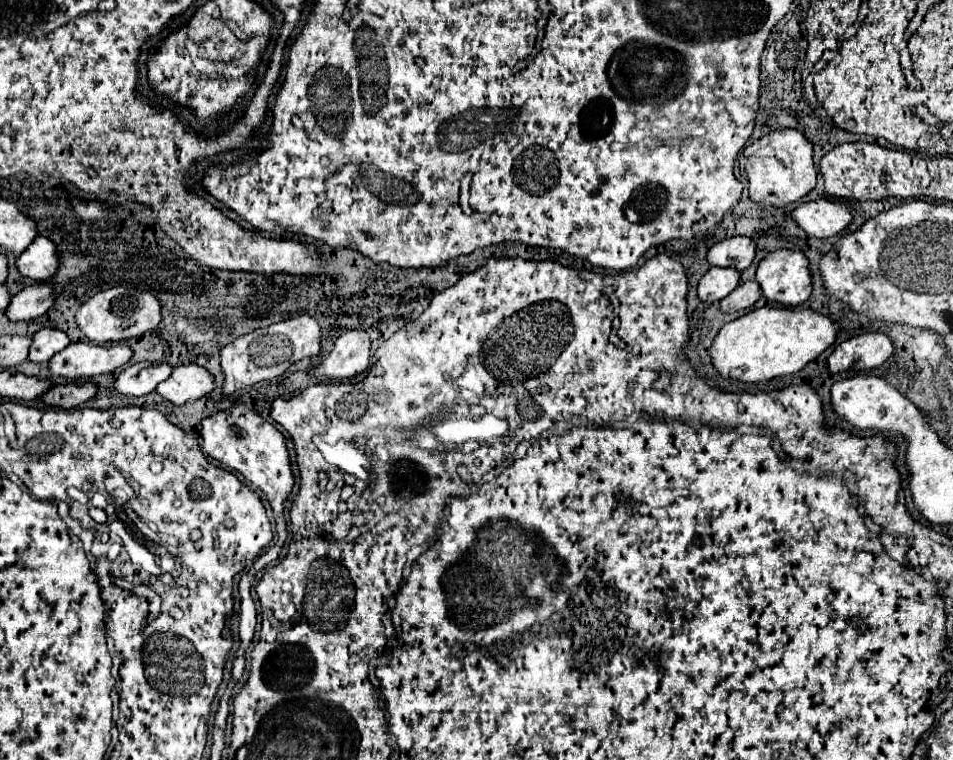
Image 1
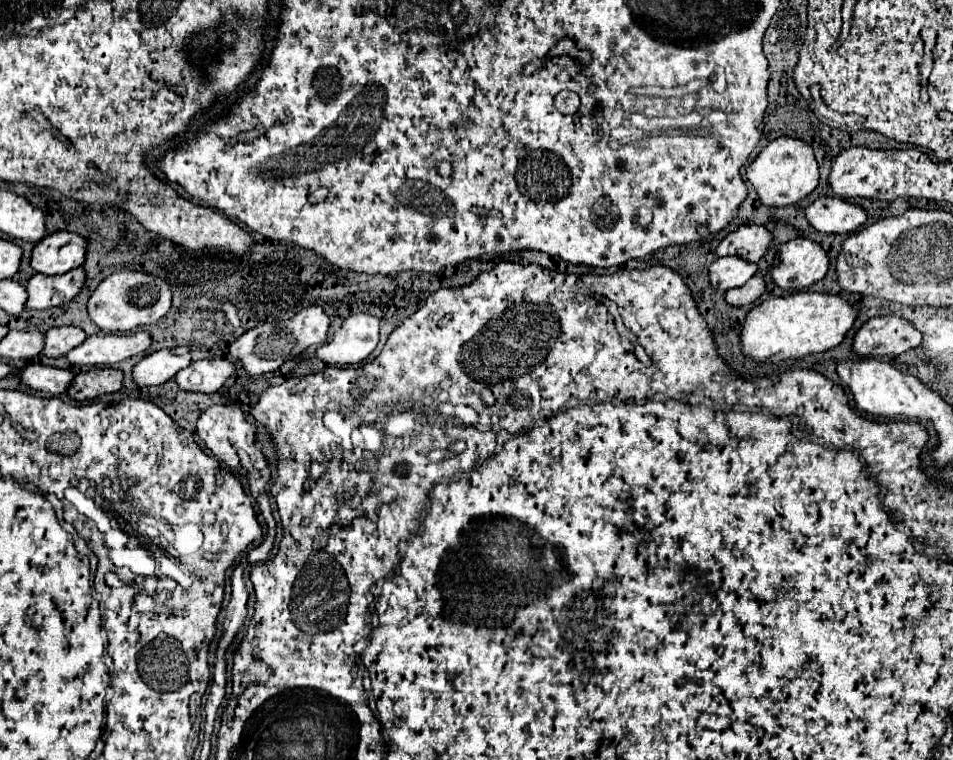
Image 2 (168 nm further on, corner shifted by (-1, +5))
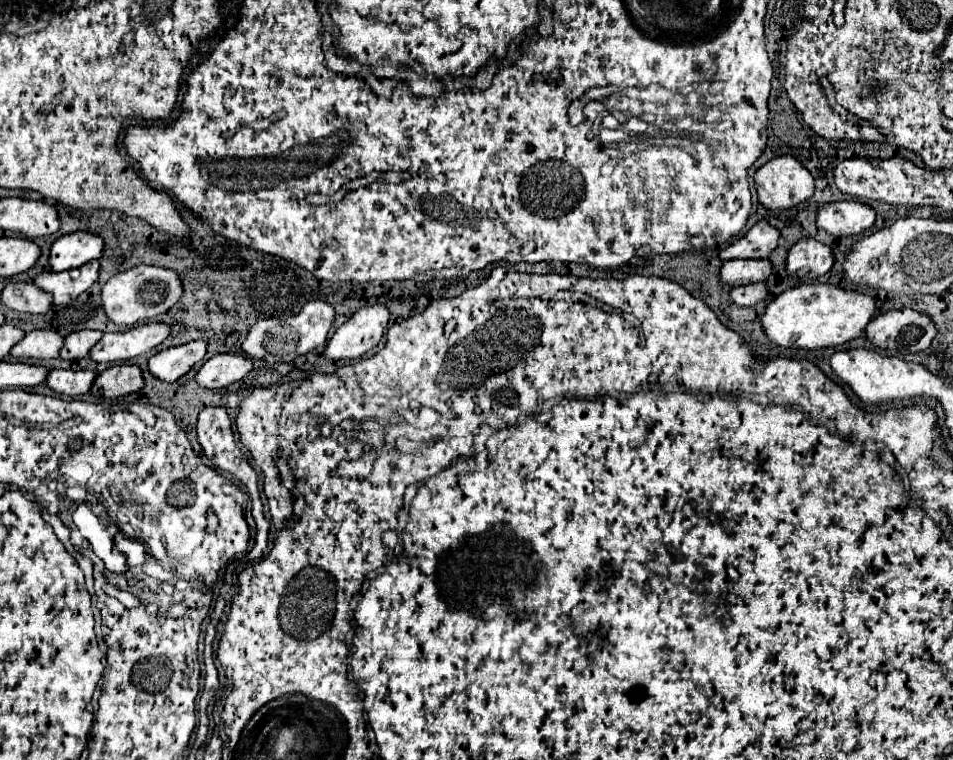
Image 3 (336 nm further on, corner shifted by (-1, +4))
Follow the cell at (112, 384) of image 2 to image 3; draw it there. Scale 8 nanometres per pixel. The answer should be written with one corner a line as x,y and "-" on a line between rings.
116,365
98,373
90,393
96,397
122,397
138,391
142,385
142,373
136,365

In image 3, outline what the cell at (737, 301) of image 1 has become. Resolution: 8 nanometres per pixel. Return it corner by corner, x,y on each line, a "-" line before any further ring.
752,283
752,285
744,285
744,287
732,287
730,297
736,305
742,307
752,307
758,305
760,301
764,301
768,295
766,283

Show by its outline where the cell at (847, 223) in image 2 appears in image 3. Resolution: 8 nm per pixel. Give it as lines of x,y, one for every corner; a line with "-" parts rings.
838,201
820,207
816,225
836,237
858,235
874,225
876,213
872,207
858,201

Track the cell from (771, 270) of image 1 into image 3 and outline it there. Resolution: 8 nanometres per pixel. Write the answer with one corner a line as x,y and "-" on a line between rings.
800,239
794,243
786,257
786,271
792,279
814,281
828,273
834,265
834,257
828,245
816,239

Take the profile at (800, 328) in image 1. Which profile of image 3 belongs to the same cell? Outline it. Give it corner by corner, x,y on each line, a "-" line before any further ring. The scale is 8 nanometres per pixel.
802,283
774,297
764,315
762,329
778,347
820,349
838,347
860,337
874,315
874,299
860,291
846,291
828,283

